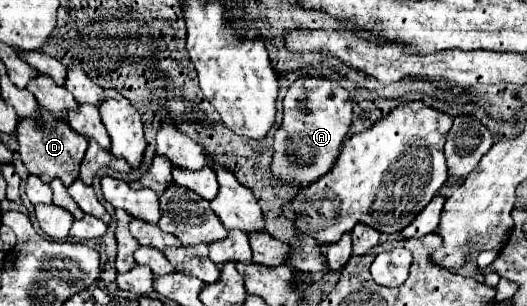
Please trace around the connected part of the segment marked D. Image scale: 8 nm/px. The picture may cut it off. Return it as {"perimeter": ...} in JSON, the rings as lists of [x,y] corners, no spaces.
{"perimeter":[[[40,106],[40,122],[36,118],[20,118],[16,128],[18,152],[30,174],[40,176],[44,182],[60,178],[64,186],[70,186],[78,178],[80,162],[88,148],[88,140],[70,128],[68,120],[60,120]]]}

